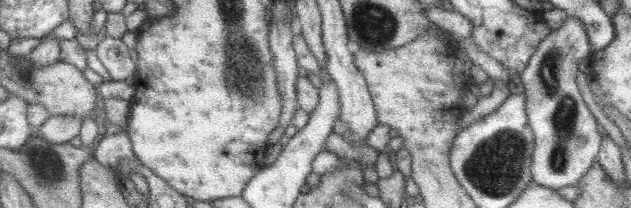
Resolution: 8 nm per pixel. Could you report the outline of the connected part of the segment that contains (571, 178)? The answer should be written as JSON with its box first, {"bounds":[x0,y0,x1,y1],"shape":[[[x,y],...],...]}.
{"bounds":[519,16,603,190],"shape":[[[568,16],[560,29],[551,31],[544,41],[540,42],[519,75],[521,84],[524,86],[523,94],[526,96],[527,118],[535,135],[531,172],[533,181],[542,187],[557,190],[561,187],[576,185],[577,181],[586,175],[594,161],[598,160],[603,135],[598,132],[598,122],[586,106],[576,84],[579,60],[584,57],[592,58],[592,55],[586,26],[578,18]]]}

